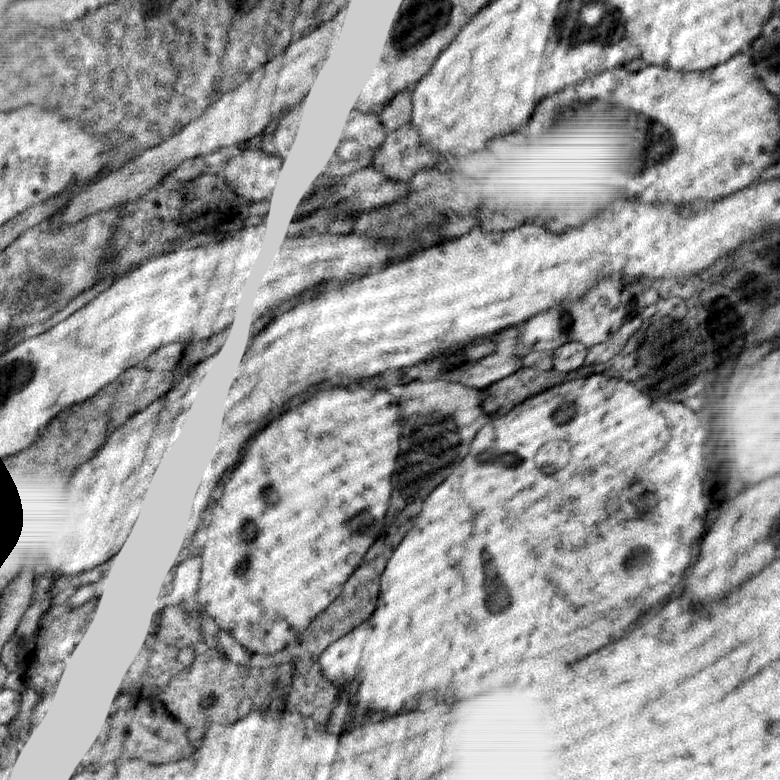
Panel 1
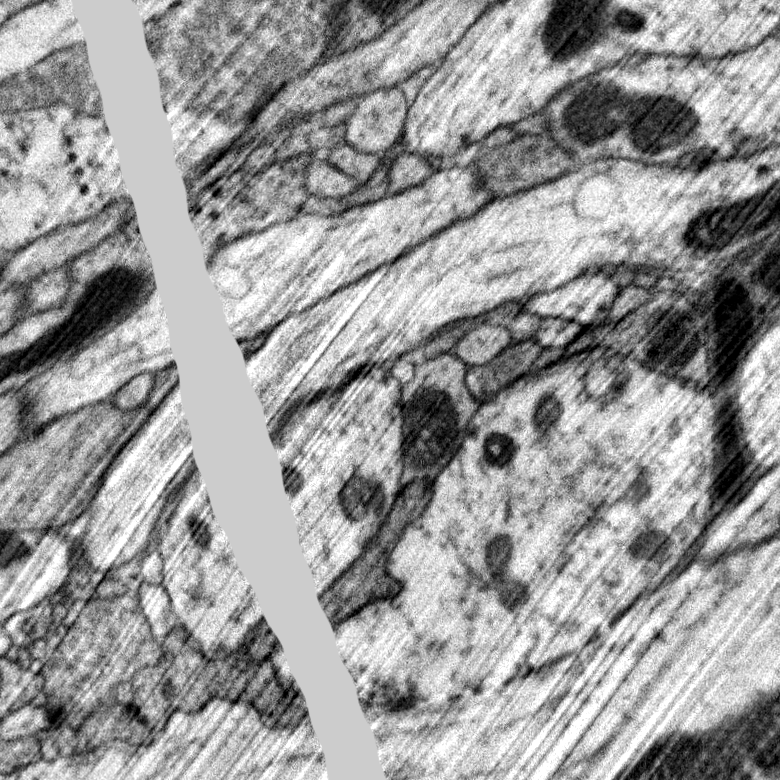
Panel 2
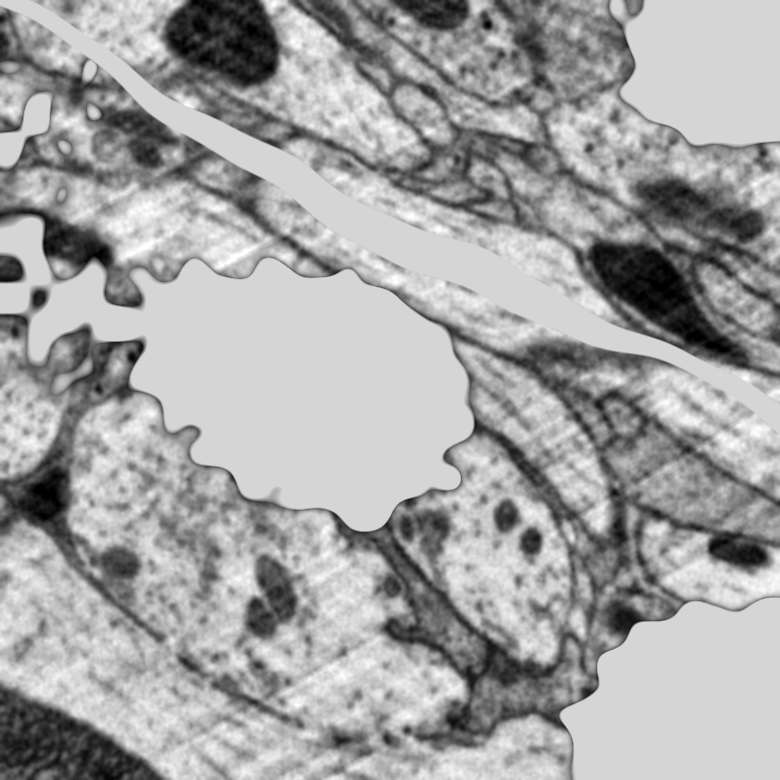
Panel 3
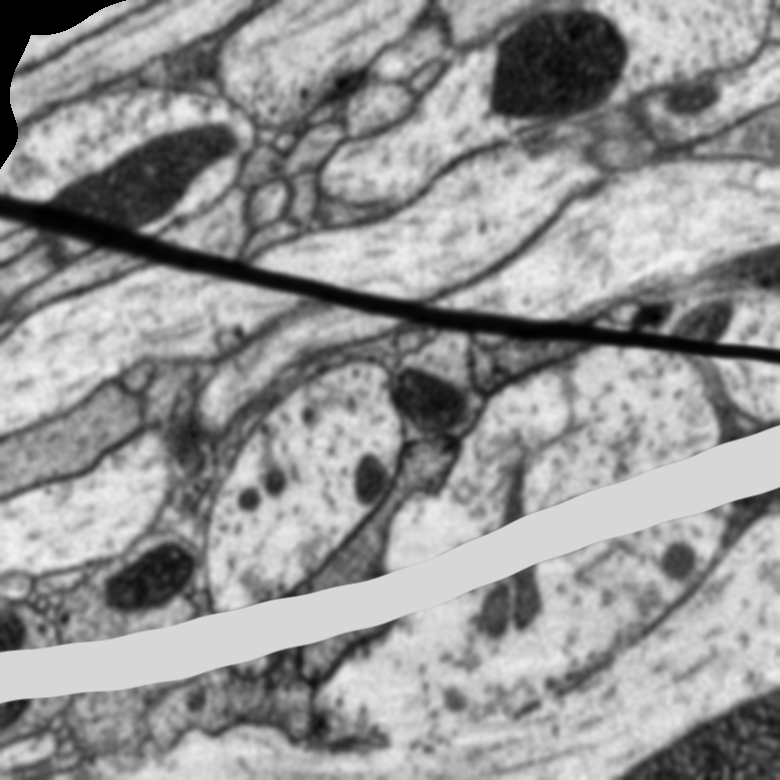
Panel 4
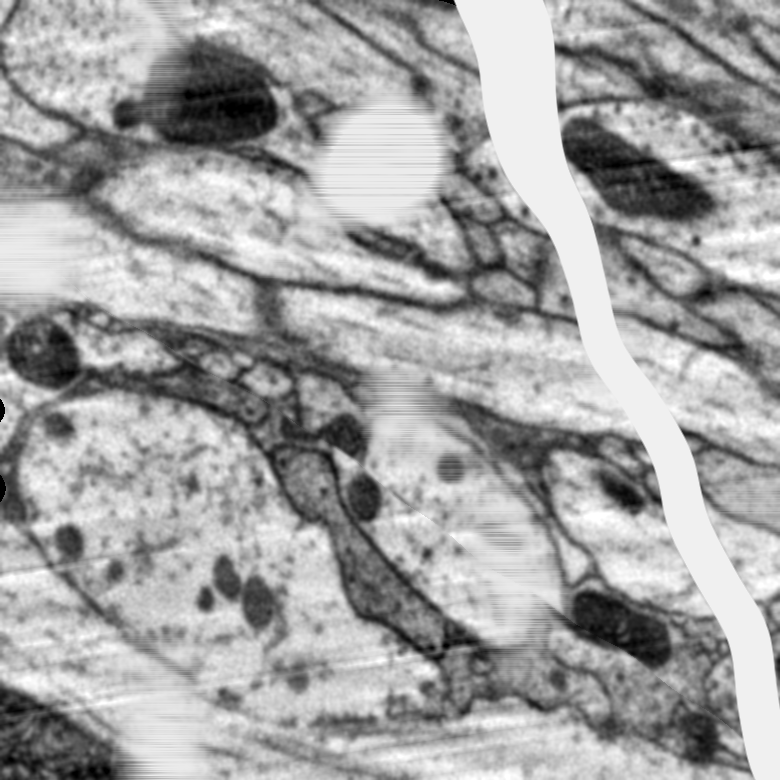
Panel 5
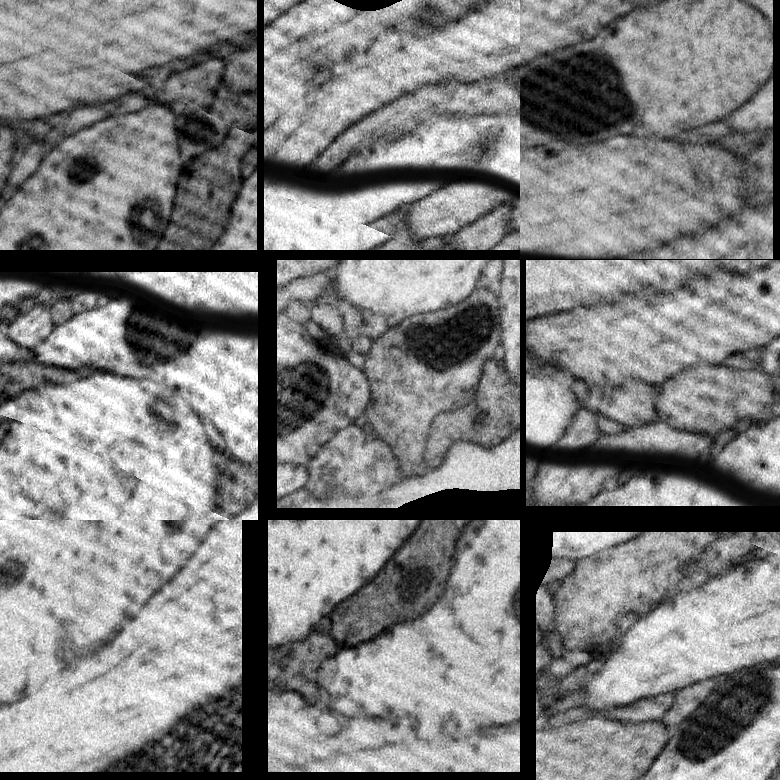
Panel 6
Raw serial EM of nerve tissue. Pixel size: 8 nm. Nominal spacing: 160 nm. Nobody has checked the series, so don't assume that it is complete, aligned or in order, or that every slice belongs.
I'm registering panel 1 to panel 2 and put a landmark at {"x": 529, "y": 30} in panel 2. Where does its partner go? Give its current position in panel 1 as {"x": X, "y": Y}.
{"x": 525, "y": 47}

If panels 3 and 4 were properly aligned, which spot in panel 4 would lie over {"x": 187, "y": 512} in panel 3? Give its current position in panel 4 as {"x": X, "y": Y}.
{"x": 581, "y": 463}

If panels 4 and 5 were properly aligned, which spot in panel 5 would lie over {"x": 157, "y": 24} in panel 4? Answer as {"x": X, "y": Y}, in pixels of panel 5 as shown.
{"x": 644, "y": 33}

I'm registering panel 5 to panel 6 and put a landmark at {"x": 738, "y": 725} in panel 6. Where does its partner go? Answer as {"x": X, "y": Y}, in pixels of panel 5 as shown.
{"x": 587, "y": 484}

